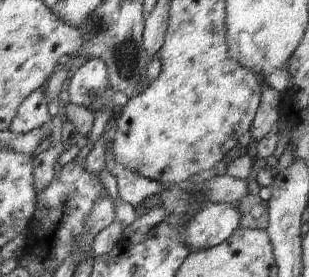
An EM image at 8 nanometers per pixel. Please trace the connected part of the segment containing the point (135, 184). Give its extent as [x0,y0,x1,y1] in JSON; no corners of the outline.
[116,168,165,208]

